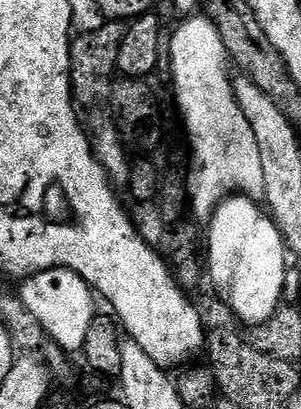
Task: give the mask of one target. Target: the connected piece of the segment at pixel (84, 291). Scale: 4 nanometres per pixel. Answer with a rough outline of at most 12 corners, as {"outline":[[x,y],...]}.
{"outline":[[60,268],[22,283],[25,308],[65,352],[82,351],[97,298]]}

